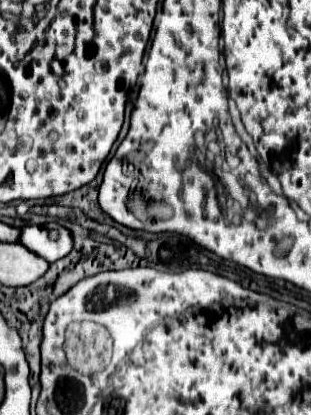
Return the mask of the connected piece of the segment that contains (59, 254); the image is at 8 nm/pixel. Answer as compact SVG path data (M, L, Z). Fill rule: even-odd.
M48 223L48 225L26 225L20 229L20 243L26 245L32 253L38 253L38 257L44 257L48 263L54 263L70 253L72 249L72 237L70 231L62 225ZM50 229L58 231L58 237L50 237Z

